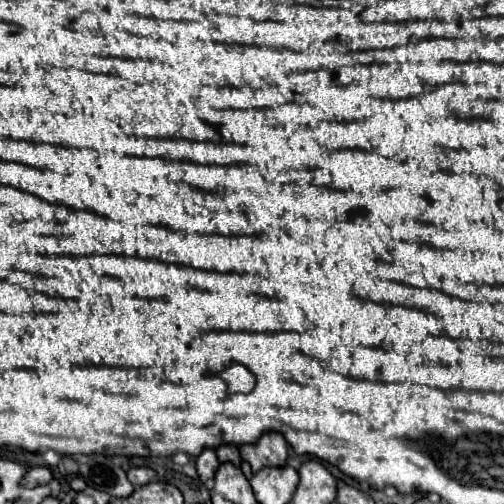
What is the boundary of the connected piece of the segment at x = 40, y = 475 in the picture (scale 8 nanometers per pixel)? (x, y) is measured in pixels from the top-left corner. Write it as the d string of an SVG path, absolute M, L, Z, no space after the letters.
M29 467L27 475L21 481L21 487L37 487L37 485L47 485L53 479L51 471L47 467Z

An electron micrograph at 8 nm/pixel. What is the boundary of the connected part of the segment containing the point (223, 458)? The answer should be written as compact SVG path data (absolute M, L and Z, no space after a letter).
M221 445L217 449L217 457L221 463L233 463L235 467L241 467L241 455L239 455L239 449L235 445Z

